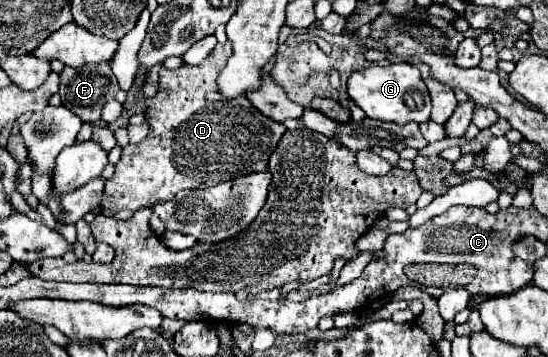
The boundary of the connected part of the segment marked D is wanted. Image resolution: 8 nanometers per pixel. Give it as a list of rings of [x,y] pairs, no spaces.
[[[224,42],[216,44],[210,56],[198,66],[160,70],[158,94],[146,100],[144,110],[150,132],[140,144],[128,144],[122,150],[122,156],[114,166],[114,176],[104,184],[102,208],[112,212],[128,208],[136,212],[172,200],[180,190],[210,188],[268,168],[268,158],[286,132],[286,126],[260,116],[246,96],[224,100],[224,96],[216,92],[216,76],[230,54],[232,44]]]

